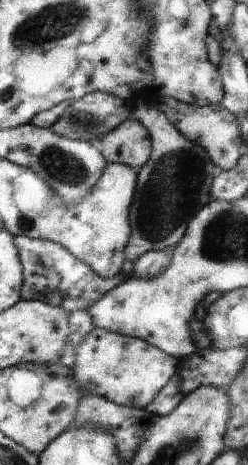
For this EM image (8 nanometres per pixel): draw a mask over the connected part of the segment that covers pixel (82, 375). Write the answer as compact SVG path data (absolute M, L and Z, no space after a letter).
M96 326L81 343L73 372L85 389L91 388L93 392L118 405L144 409L173 380L178 366L179 359L165 354L165 351L143 339L120 335Z

